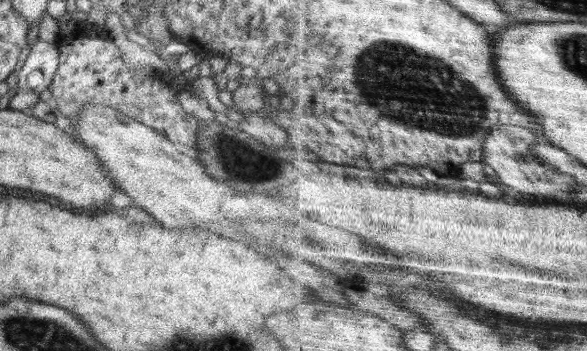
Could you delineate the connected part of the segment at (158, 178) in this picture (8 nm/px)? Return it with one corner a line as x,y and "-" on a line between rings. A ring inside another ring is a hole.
83,106
72,125
75,128
73,136
98,157
108,178
120,191
125,191
137,207
163,223
163,227
201,227
205,223
223,223
223,219
239,222
243,219
291,219
293,215
291,199
273,197
271,201
257,195
255,203
249,195
241,199
239,195
231,195
231,184
211,177
193,153
111,106

